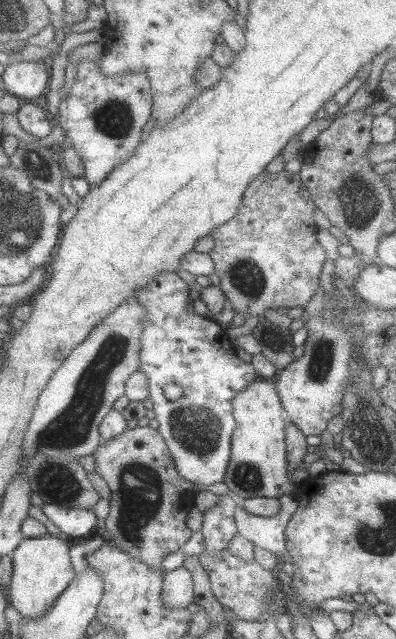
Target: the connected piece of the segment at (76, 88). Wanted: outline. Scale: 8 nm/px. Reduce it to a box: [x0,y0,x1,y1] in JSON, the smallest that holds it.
[60,58,154,188]

